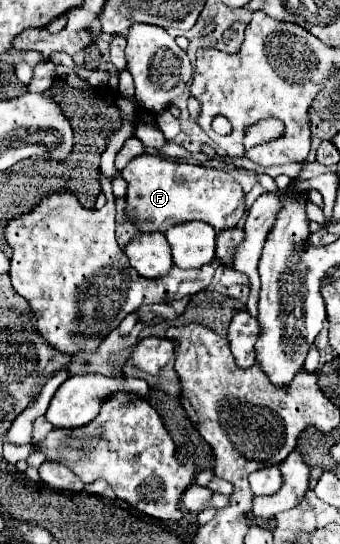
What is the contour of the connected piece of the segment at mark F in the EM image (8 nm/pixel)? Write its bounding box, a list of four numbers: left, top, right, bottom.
[122,153,246,233]

